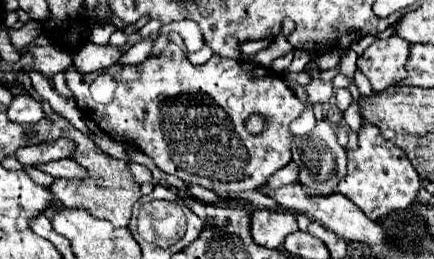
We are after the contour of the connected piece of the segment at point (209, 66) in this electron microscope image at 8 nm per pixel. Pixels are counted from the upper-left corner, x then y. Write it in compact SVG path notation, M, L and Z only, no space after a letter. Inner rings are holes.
M169 42L167 52L161 52L159 56L151 54L147 60L133 66L113 64L107 68L107 72L117 82L115 98L109 104L97 104L89 94L89 84L97 78L97 72L81 74L75 66L69 66L63 74L79 110L85 112L87 118L95 120L109 138L147 154L155 166L167 174L179 176L189 184L199 184L213 192L239 194L261 188L273 172L291 162L291 144L295 138L291 132L291 122L301 116L303 102L293 90L289 90L277 72L265 66L249 60L221 58L219 54L213 54L209 62L197 66L187 60L179 46ZM251 114L265 118L265 128L257 136L247 130L247 120Z

